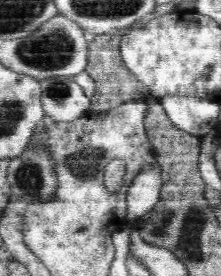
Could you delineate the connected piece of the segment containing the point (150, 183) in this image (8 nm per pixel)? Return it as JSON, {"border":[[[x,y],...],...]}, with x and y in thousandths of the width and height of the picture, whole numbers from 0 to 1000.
{"border":[[[706,601],[692,612],[643,616],[584,670],[575,714],[584,808],[652,786],[724,728],[738,678],[729,641],[729,609]]]}

